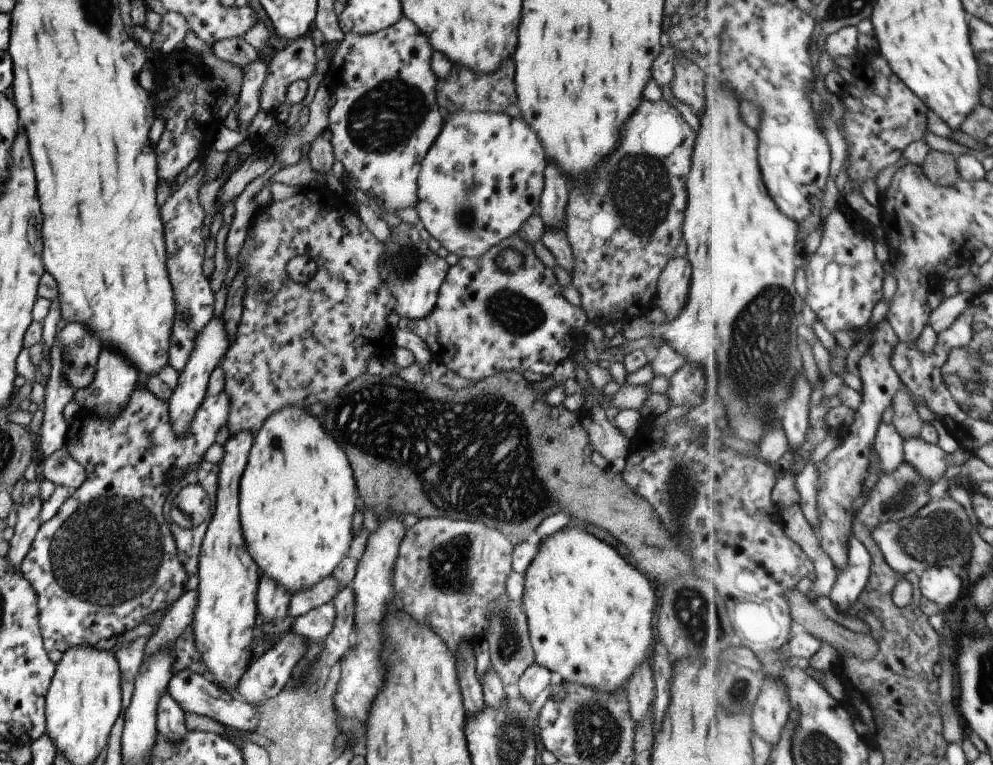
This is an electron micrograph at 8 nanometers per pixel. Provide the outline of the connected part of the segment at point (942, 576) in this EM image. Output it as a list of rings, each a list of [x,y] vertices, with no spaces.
[[[934,567],[928,569],[921,576],[923,593],[930,600],[937,602],[941,606],[941,610],[948,610],[950,606],[954,606],[962,598],[962,594],[964,594],[964,582],[968,584],[967,579],[962,580],[962,574],[958,574],[957,572],[956,569],[950,567]]]

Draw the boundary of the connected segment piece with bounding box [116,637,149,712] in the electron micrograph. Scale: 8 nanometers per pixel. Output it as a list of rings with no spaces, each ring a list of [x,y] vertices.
[[[138,637],[128,648],[121,648],[116,652],[116,659],[118,659],[118,666],[121,672],[122,712],[125,712],[131,703],[135,689],[135,678],[143,662],[143,655],[148,639],[147,637]]]

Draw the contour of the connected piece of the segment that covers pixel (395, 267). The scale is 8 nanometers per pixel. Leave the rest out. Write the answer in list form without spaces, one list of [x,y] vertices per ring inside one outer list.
[[[402,223],[390,231],[390,239],[385,243],[383,263],[378,268],[381,279],[396,297],[397,305],[393,312],[407,316],[409,320],[420,320],[432,312],[449,265],[445,258],[439,258],[428,247],[428,243],[420,237],[418,228]]]

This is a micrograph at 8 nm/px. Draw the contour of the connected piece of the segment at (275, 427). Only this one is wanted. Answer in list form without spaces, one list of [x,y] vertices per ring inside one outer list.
[[[290,405],[286,406],[286,408],[280,408],[272,416],[268,416],[268,420],[262,424],[262,428],[253,437],[253,445],[247,458],[239,491],[239,515],[249,553],[253,556],[258,566],[262,568],[264,574],[268,574],[270,578],[274,578],[277,584],[281,584],[291,594],[304,590],[321,581],[323,578],[330,577],[338,562],[347,556],[354,537],[351,531],[353,527],[353,514],[355,513],[357,504],[360,502],[355,476],[353,475],[352,468],[350,468],[350,464],[348,464],[348,458],[346,458],[344,450],[334,442],[332,436],[328,436],[328,432],[318,422],[318,418],[312,416],[312,414],[308,414],[304,408]]]

